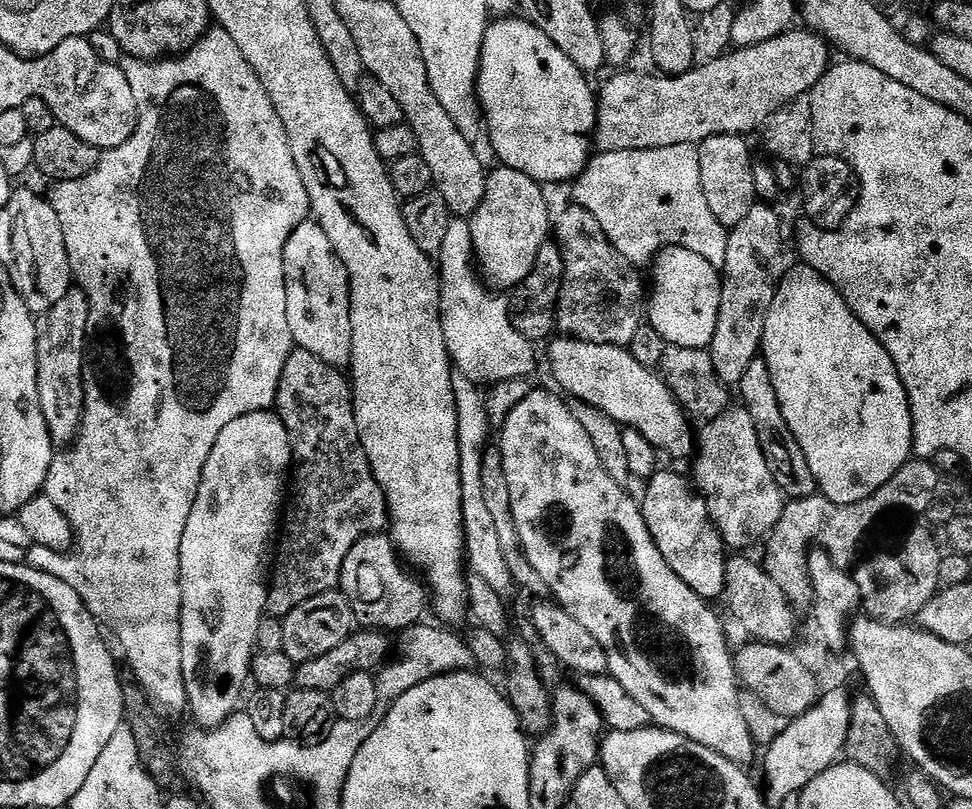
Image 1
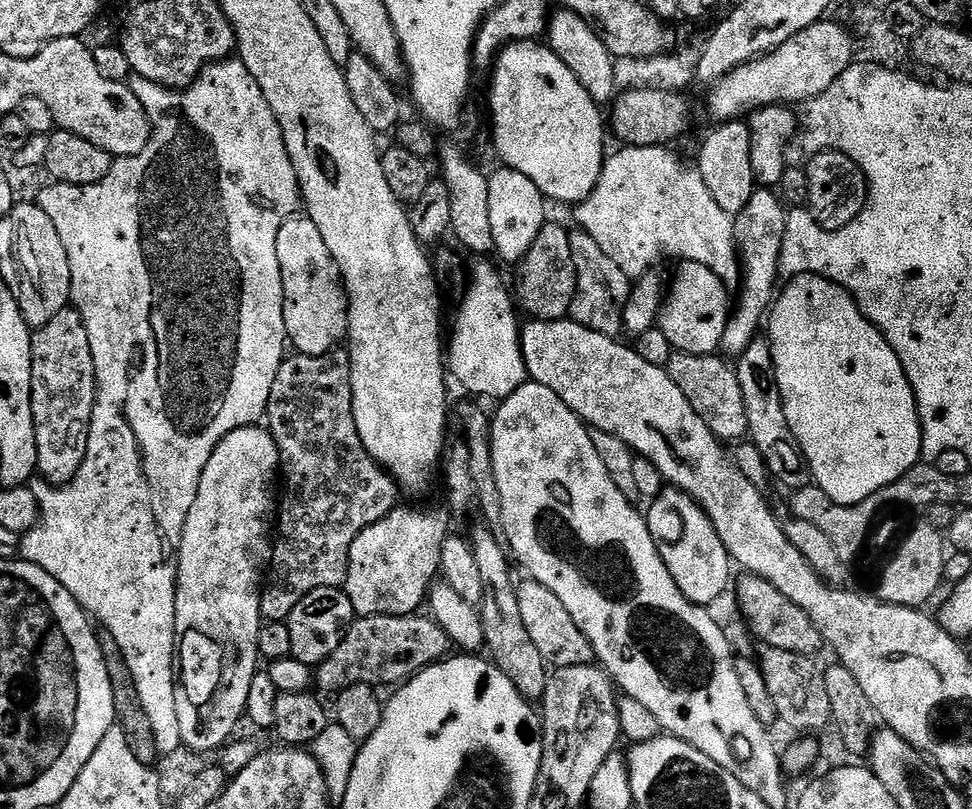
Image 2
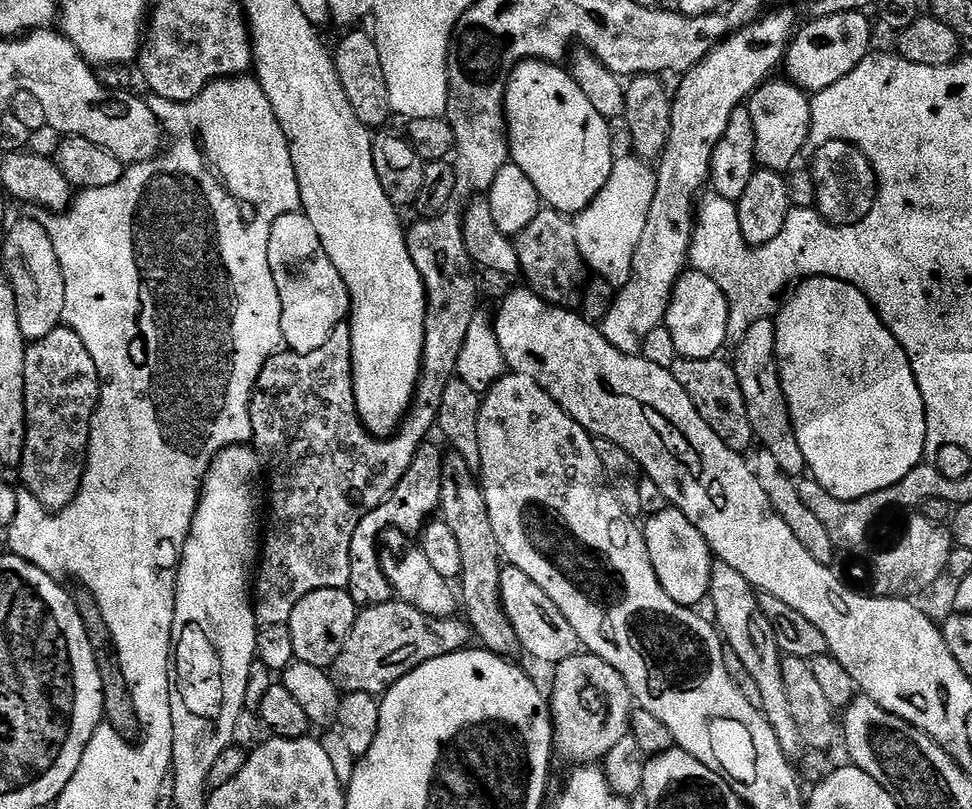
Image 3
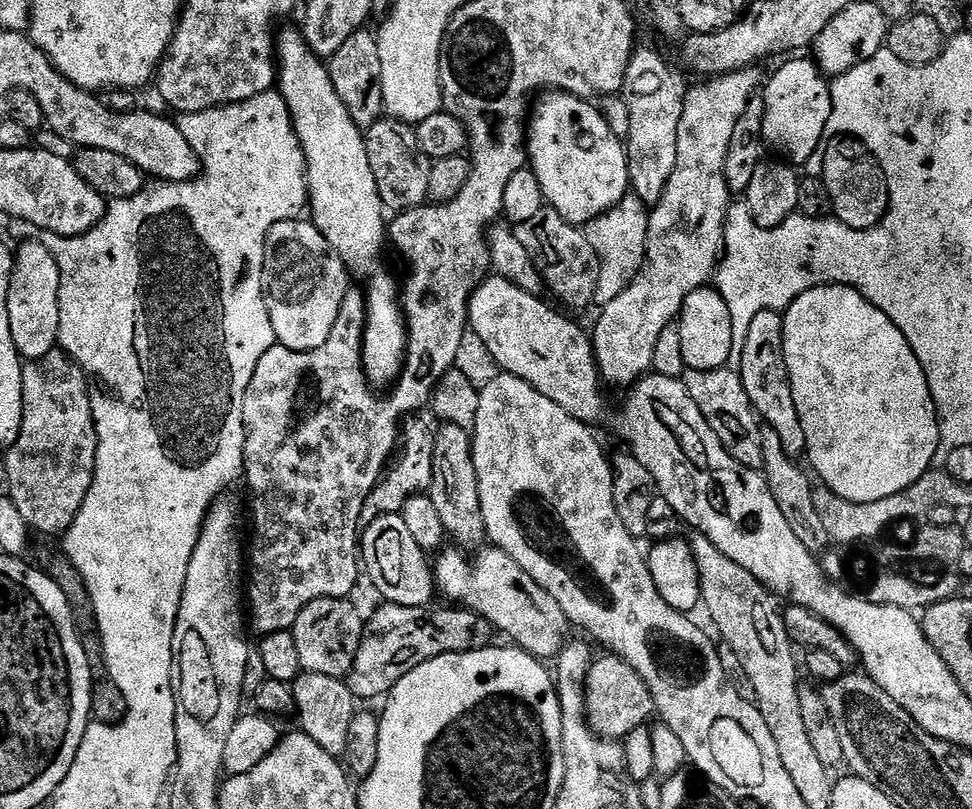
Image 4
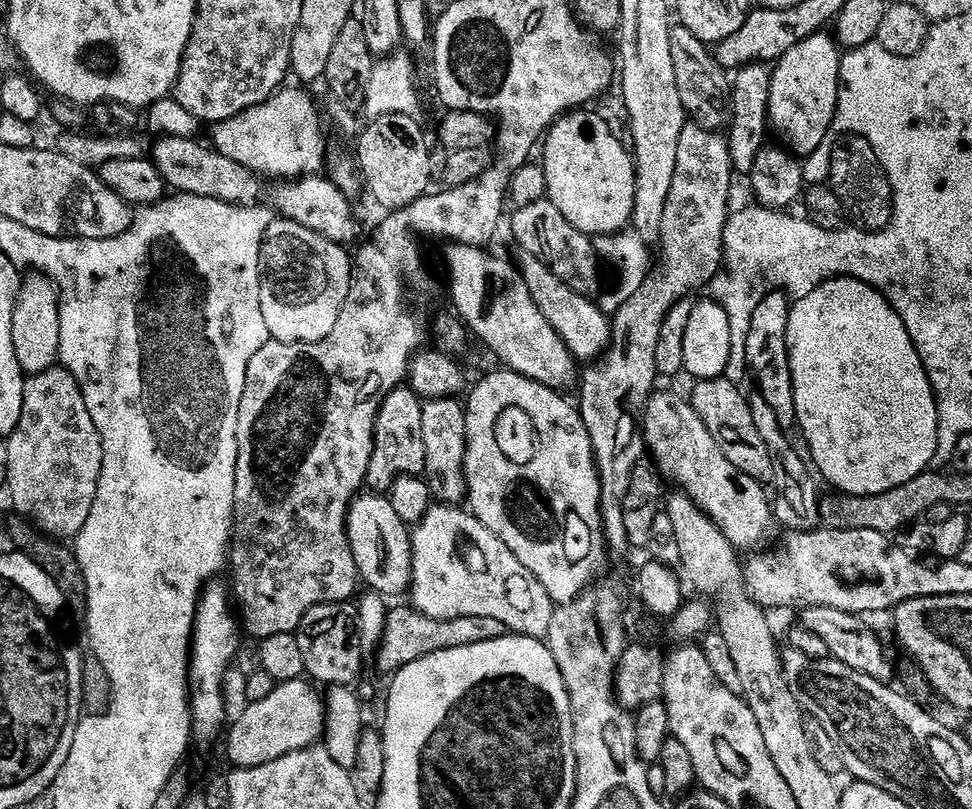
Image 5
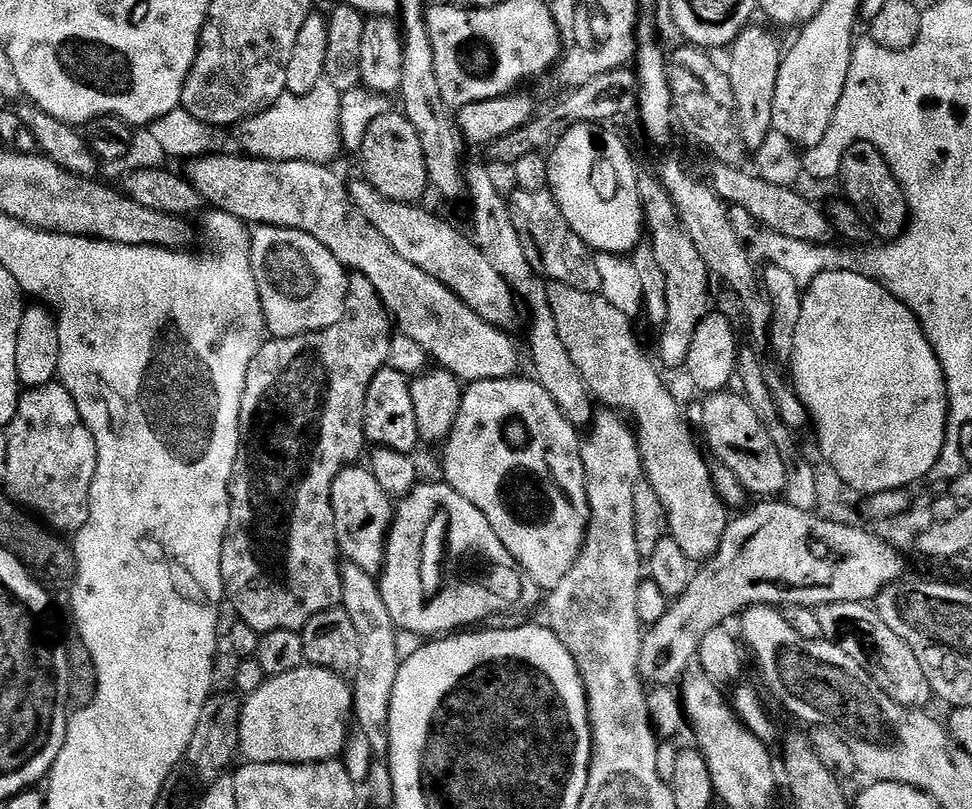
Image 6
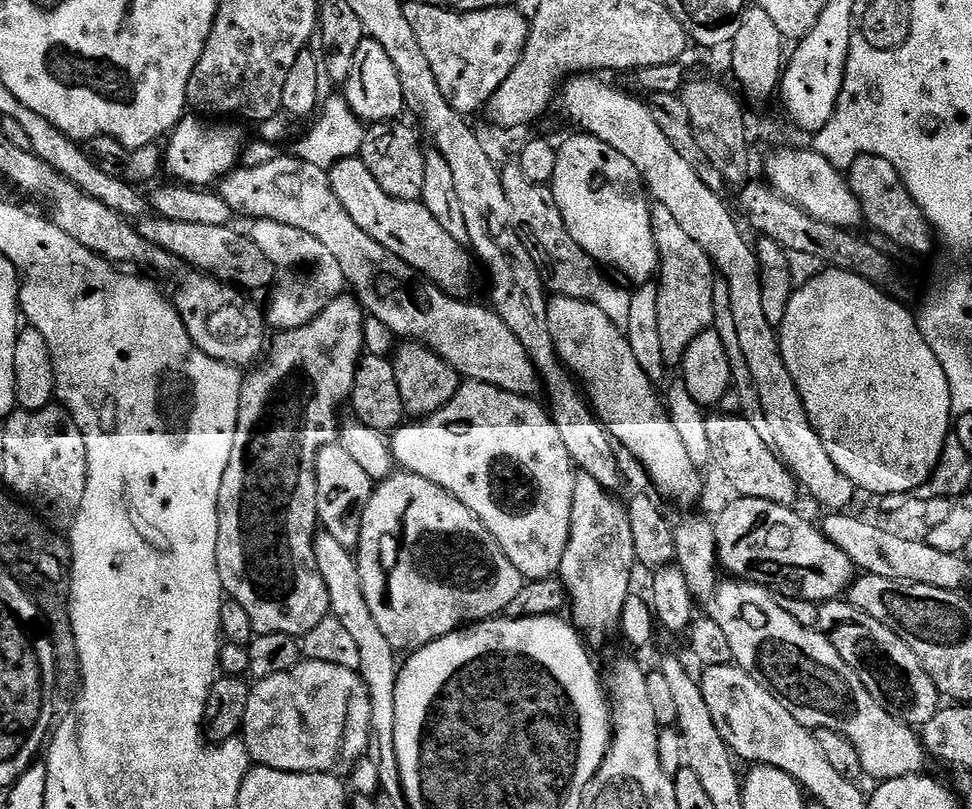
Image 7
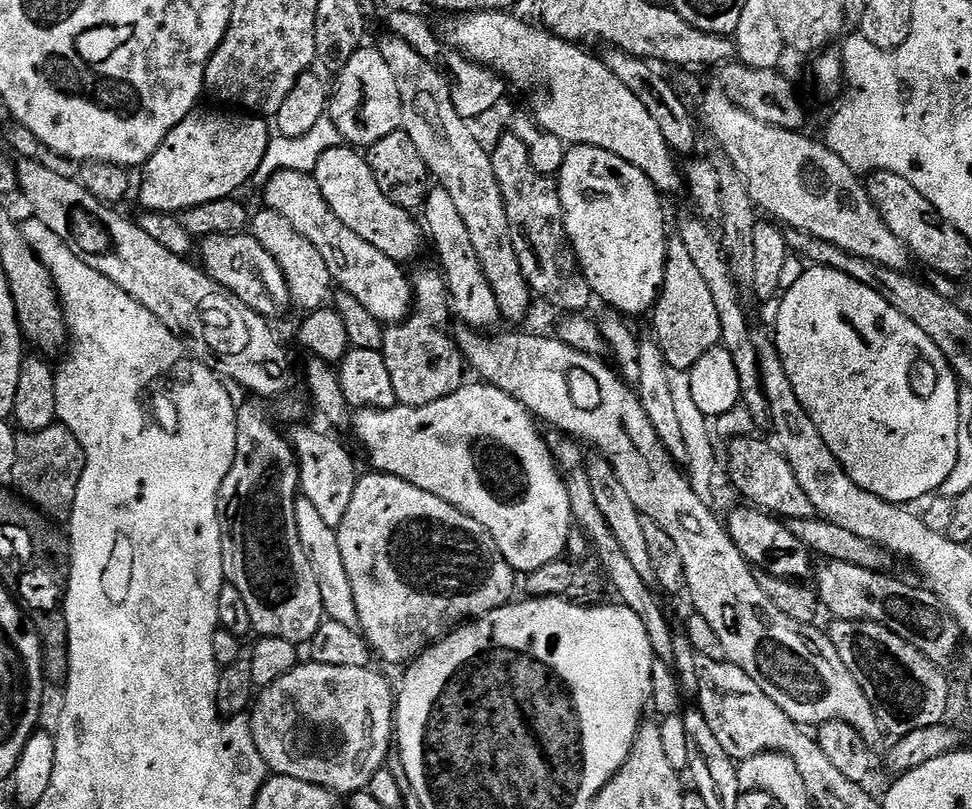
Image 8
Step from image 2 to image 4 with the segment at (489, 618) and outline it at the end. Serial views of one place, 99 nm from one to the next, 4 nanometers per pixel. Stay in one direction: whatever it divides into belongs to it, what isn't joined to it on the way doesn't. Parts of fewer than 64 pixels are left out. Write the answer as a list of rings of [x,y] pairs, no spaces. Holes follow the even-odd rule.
[[[441,423],[434,438],[434,478],[430,495],[442,518],[442,526],[457,549],[479,550],[488,540],[486,518],[482,518],[482,498],[478,494],[478,470],[474,470],[472,437],[460,426]]]

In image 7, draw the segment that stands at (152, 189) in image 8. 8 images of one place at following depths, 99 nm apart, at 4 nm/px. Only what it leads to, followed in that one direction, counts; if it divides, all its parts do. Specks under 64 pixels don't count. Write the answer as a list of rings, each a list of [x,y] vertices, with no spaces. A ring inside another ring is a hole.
[[[196,114],[185,115],[167,137],[168,148],[166,146],[163,149],[163,171],[168,171],[173,181],[189,188],[215,185],[240,164],[246,139],[244,140],[244,132],[239,126],[241,127],[236,122],[217,122]]]

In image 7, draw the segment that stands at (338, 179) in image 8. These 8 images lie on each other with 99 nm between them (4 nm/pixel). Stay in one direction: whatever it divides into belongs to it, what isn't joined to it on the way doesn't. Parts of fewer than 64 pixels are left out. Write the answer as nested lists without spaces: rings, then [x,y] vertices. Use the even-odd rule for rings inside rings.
[[[353,158],[338,162],[328,172],[334,194],[338,194],[338,202],[346,206],[346,214],[374,238],[390,254],[394,254],[402,262],[419,272],[425,280],[436,285],[450,296],[467,297],[468,287],[472,284],[472,264],[469,253],[434,222],[430,210],[419,200],[396,200],[388,196],[378,182],[374,182],[374,174],[366,170],[363,160]]]

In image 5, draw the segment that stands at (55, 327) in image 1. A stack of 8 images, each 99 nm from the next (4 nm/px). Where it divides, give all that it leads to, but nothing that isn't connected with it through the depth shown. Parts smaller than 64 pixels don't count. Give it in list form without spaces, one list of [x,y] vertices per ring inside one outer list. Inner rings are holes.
[[[57,366],[45,372],[31,373],[25,379],[22,422],[18,422],[18,430],[7,437],[6,443],[6,487],[12,495],[15,513],[52,539],[75,539],[93,509],[104,451],[74,374]]]

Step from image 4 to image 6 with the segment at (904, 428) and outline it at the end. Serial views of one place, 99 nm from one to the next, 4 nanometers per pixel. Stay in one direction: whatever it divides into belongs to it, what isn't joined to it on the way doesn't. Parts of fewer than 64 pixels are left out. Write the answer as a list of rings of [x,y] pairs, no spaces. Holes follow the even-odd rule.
[[[824,272],[807,285],[800,302],[800,313],[792,339],[791,383],[797,396],[806,406],[811,427],[816,427],[816,440],[820,443],[820,452],[828,459],[830,467],[836,471],[835,479],[861,494],[885,492],[895,488],[908,488],[919,482],[923,476],[932,472],[932,467],[940,460],[944,452],[944,439],[950,436],[948,422],[948,387],[944,381],[944,371],[930,346],[930,342],[920,331],[920,323],[905,304],[898,302],[876,280],[866,278],[860,272]]]

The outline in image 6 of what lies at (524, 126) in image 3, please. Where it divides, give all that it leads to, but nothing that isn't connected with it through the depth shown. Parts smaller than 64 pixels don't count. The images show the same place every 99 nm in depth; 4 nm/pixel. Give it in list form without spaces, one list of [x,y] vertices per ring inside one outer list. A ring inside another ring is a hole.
[[[598,124],[571,128],[547,157],[548,188],[570,230],[593,253],[623,256],[635,252],[643,237],[640,235],[645,235],[644,206],[638,194],[638,165],[632,161],[632,152],[608,130]]]

